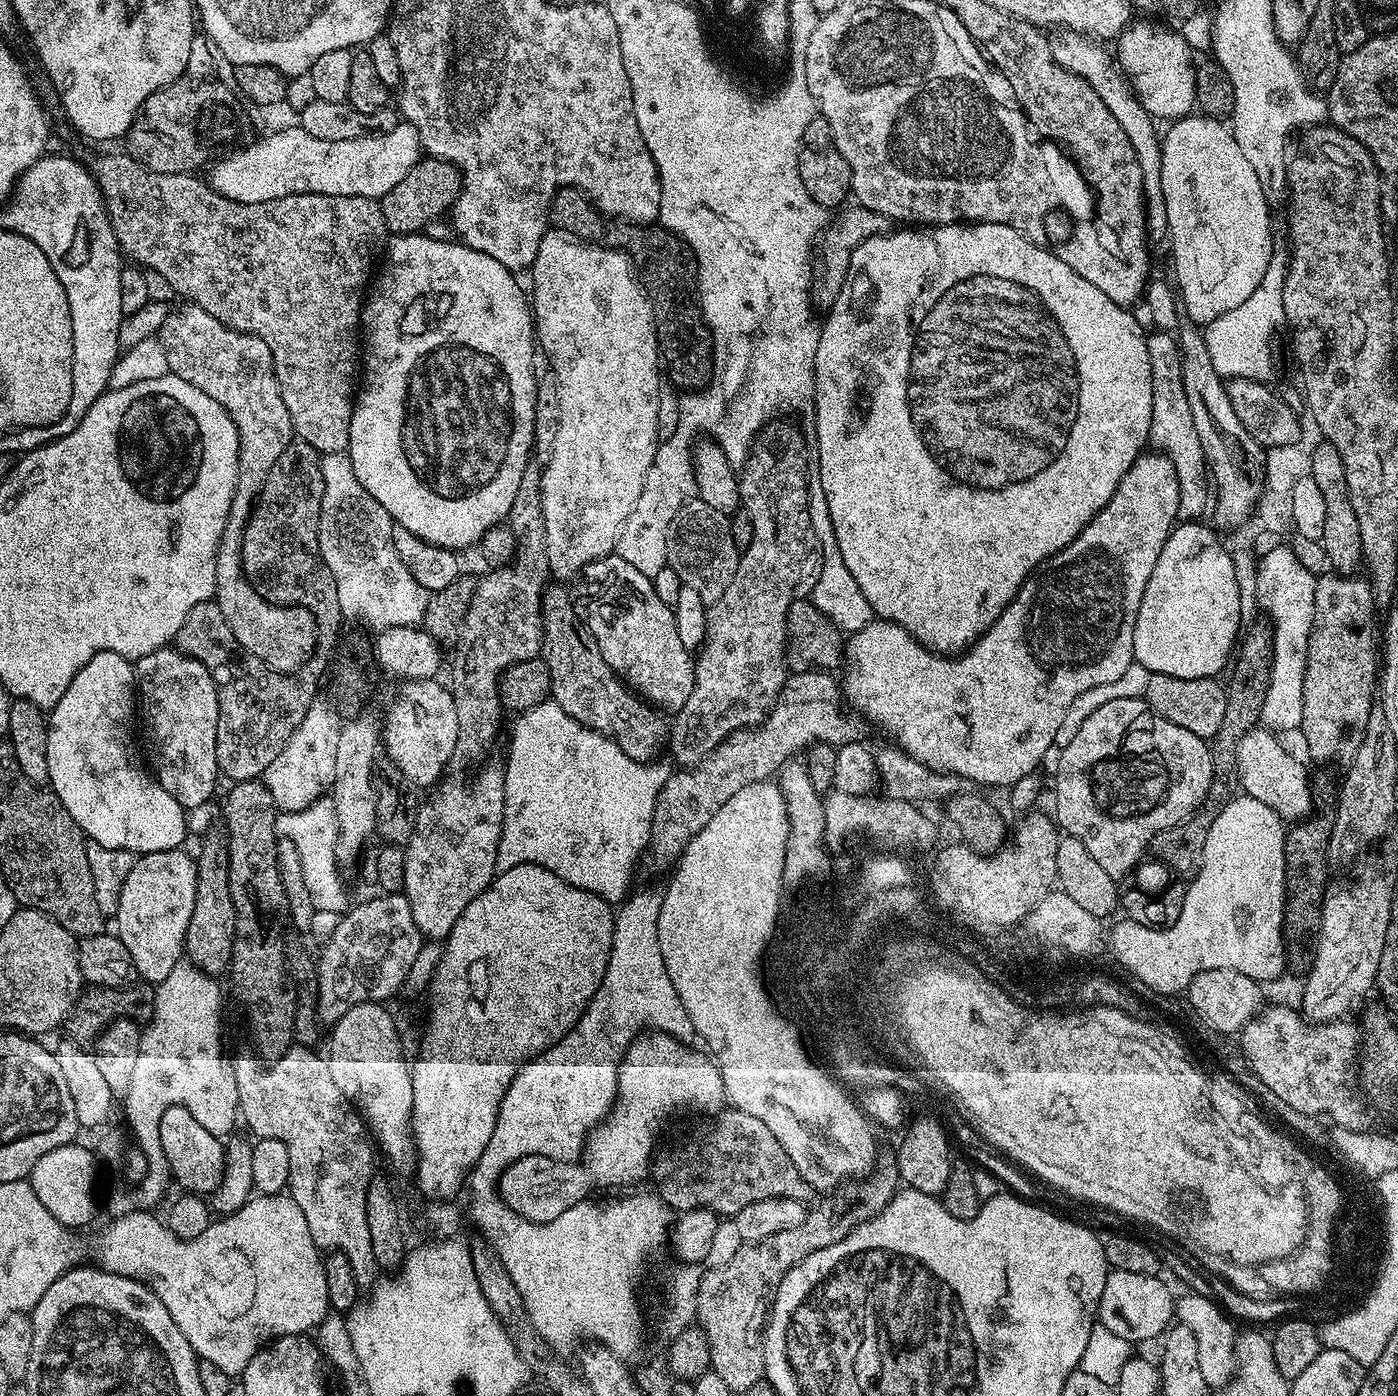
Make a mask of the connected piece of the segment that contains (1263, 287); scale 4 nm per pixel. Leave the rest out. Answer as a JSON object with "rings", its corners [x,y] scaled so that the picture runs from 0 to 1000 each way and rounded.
{"rings":[[[911,180],[908,191],[906,191],[906,196],[903,196],[903,202],[900,202],[900,208],[897,208],[888,219],[874,225],[874,228],[868,228],[868,231],[861,236],[866,259],[868,259],[868,265],[871,265],[873,269],[909,273],[910,243],[918,232],[917,205],[921,196],[921,184],[921,180]]]}

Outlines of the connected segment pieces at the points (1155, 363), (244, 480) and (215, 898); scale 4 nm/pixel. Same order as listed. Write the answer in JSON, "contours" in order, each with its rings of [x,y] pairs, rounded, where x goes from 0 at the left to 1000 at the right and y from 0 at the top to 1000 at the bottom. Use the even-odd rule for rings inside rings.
{"contours":[[[[824,236],[820,239],[820,251],[823,254],[824,269],[824,302],[823,318],[829,322],[840,334],[844,349],[844,370],[856,371],[866,358],[866,347],[863,343],[863,330],[857,308],[851,297],[851,288],[848,288],[848,277],[845,277],[845,256],[844,244],[838,238]],[[862,344],[862,345],[861,345]]],[[[132,216],[129,221],[121,223],[117,233],[113,239],[113,243],[117,249],[121,267],[133,274],[136,277],[142,277],[153,288],[156,288],[163,295],[163,299],[167,302],[172,314],[172,327],[170,328],[170,342],[167,357],[165,362],[163,372],[159,380],[159,385],[156,388],[156,397],[153,405],[153,414],[155,415],[155,426],[153,431],[167,457],[182,471],[185,471],[192,479],[197,481],[208,483],[212,481],[217,476],[227,463],[227,453],[226,452],[226,443],[217,437],[207,437],[201,436],[199,433],[194,433],[189,430],[185,423],[179,416],[175,414],[175,406],[173,405],[173,385],[175,378],[177,375],[178,370],[186,355],[186,350],[190,345],[191,338],[196,334],[197,330],[206,318],[210,315],[207,297],[205,294],[205,288],[202,288],[200,277],[197,273],[197,266],[195,264],[195,254],[187,242],[180,240],[180,238],[168,238],[163,235],[158,229],[153,228],[153,225],[147,225],[142,219],[137,216]]],[[[160,590],[149,592],[145,597],[146,602],[143,605],[143,613],[140,617],[140,640],[139,640],[139,652],[136,655],[136,663],[133,663],[132,673],[132,685],[137,688],[139,692],[144,693],[148,699],[157,700],[157,696],[162,697],[166,690],[166,678],[167,678],[167,643],[165,643],[165,629],[163,628],[163,594]]]]}

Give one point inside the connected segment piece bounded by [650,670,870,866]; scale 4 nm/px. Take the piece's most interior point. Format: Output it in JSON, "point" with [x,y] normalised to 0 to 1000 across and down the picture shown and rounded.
{"point":[579,509]}

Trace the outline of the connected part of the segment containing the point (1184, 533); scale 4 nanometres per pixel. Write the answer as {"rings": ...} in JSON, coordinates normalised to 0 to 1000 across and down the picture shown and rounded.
{"rings":[[[844,374],[839,378],[834,385],[834,391],[831,391],[831,397],[828,397],[828,403],[825,405],[825,411],[823,411],[823,417],[820,417],[820,426],[817,426],[817,434],[814,434],[814,443],[811,446],[811,473],[816,476],[823,482],[834,483],[840,486],[870,486],[873,481],[878,479],[880,471],[886,461],[886,456],[888,453],[888,442],[887,441],[887,426],[886,426],[886,414],[883,414],[883,403],[881,395],[876,393],[876,390],[872,387],[871,379],[858,374]]]}

